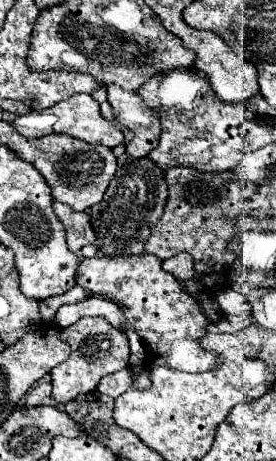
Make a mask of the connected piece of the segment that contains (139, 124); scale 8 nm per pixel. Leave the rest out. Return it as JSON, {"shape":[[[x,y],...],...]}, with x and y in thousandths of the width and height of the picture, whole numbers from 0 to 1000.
{"shape":[[[391,184],[384,193],[391,193],[391,223],[406,228],[420,262],[478,280],[493,293],[486,306],[457,315],[457,332],[486,345],[529,341],[572,315],[580,297],[572,249],[536,241],[500,202],[449,197],[420,184]]]}

